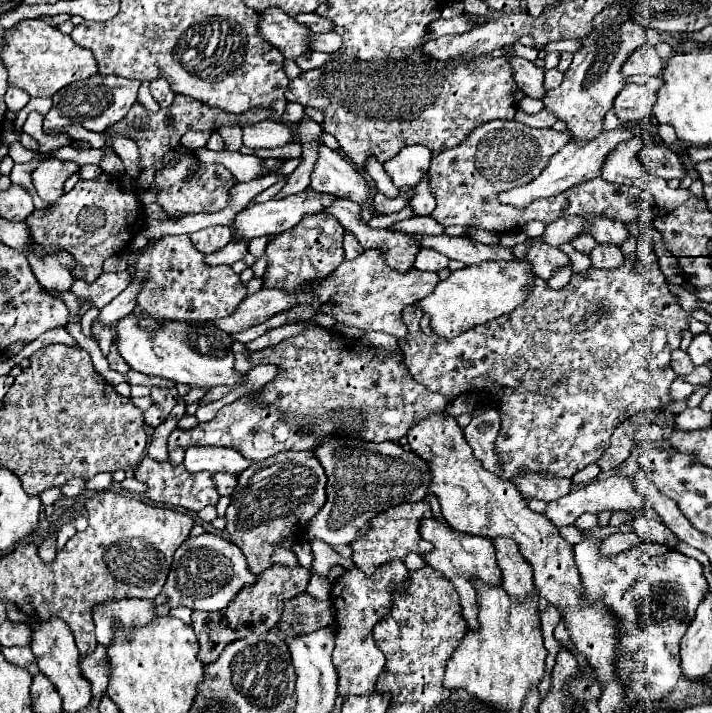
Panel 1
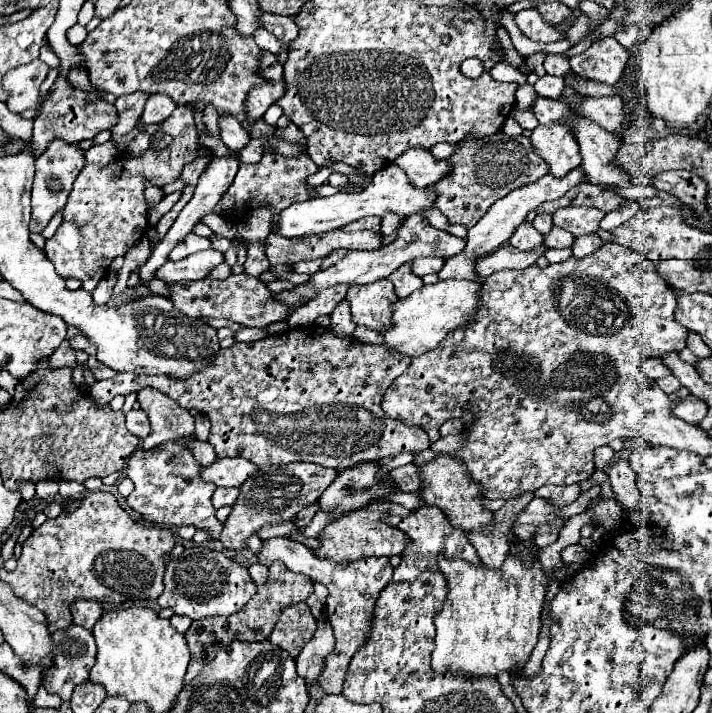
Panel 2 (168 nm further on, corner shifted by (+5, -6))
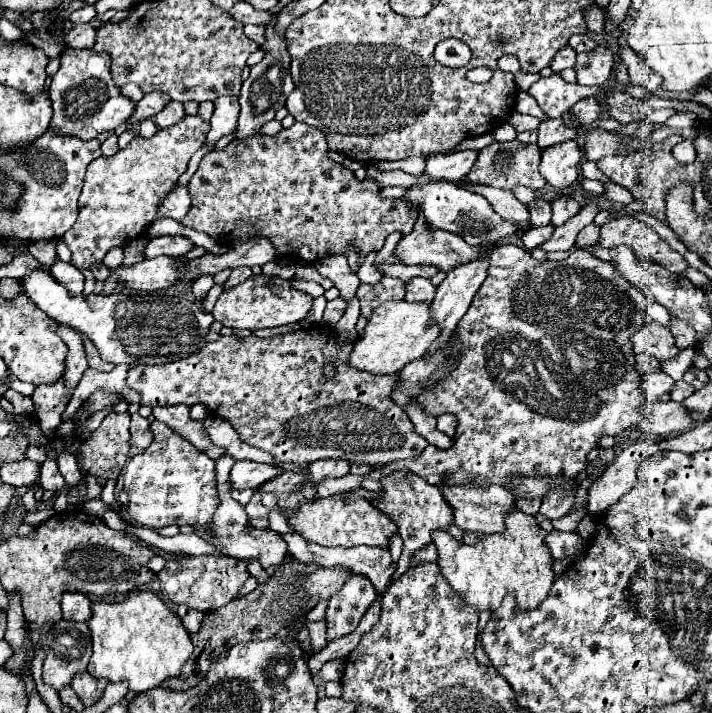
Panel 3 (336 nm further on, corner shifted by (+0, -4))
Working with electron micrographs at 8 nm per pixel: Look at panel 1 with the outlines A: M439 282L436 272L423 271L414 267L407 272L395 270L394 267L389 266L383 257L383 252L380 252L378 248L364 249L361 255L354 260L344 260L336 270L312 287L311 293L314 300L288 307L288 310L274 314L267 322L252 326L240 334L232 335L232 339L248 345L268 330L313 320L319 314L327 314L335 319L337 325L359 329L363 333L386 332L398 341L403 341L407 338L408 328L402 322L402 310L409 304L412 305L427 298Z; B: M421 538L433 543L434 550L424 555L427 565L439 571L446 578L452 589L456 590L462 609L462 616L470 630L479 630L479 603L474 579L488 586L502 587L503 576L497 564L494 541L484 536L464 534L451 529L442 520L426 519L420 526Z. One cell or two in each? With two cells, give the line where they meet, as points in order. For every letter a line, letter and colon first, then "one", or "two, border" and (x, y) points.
A: one
B: one

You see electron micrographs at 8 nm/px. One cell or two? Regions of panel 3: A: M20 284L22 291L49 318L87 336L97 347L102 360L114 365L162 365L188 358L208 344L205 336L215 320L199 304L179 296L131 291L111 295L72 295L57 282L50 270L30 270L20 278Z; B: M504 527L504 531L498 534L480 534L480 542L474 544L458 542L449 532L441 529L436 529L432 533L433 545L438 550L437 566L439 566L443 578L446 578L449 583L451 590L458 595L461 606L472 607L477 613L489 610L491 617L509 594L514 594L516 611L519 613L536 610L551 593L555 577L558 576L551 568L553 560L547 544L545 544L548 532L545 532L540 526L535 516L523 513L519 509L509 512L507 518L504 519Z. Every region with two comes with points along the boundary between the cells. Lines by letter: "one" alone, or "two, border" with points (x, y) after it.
A: one
B: one

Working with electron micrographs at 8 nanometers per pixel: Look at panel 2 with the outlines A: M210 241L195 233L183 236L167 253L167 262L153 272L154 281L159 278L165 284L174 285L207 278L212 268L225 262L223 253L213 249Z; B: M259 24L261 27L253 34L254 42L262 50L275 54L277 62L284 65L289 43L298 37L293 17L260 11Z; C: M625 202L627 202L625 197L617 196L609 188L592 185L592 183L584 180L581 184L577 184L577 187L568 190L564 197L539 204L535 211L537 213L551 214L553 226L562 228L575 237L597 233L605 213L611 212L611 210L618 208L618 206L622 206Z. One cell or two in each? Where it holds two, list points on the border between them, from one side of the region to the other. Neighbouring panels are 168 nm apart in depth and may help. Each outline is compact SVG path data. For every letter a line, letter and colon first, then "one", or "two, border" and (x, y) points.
A: two, border (212, 248), (209, 247), (194, 252), (181, 259), (167, 259)
B: two, border (261, 27), (269, 31), (281, 44), (276, 54)
C: two, border (605, 212), (597, 207), (567, 205), (559, 207), (551, 214)

